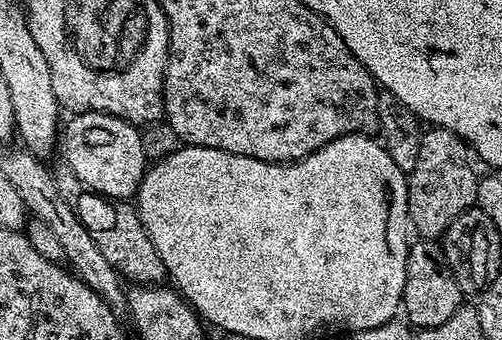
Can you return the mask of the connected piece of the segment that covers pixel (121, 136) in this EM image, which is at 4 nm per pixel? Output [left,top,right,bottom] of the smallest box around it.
[61,111,149,200]

